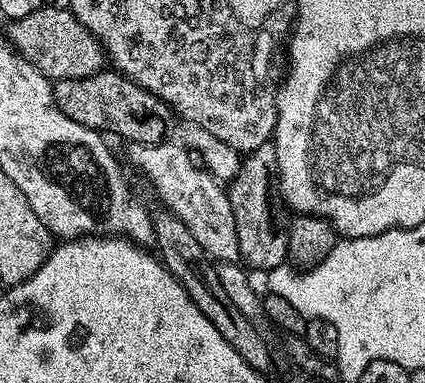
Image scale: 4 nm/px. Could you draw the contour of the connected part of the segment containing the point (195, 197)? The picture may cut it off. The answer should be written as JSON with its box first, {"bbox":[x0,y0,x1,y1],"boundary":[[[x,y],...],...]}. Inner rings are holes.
{"bbox":[129,141,240,262],"boundary":[[[177,141],[131,145],[129,150],[131,164],[154,185],[161,205],[188,224],[188,232],[200,240],[200,248],[204,248],[204,252],[218,262],[238,262],[240,244],[236,240],[236,216],[232,216],[227,187],[199,165],[191,151]]]}

